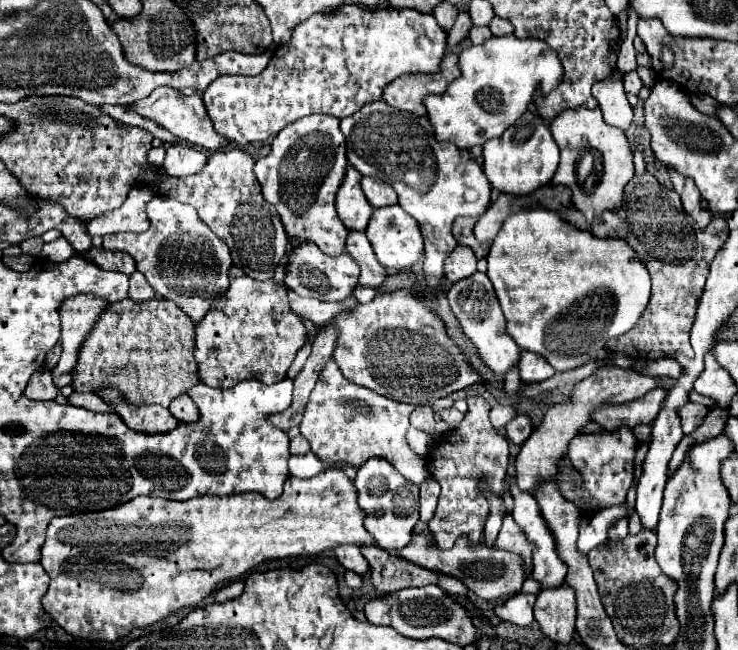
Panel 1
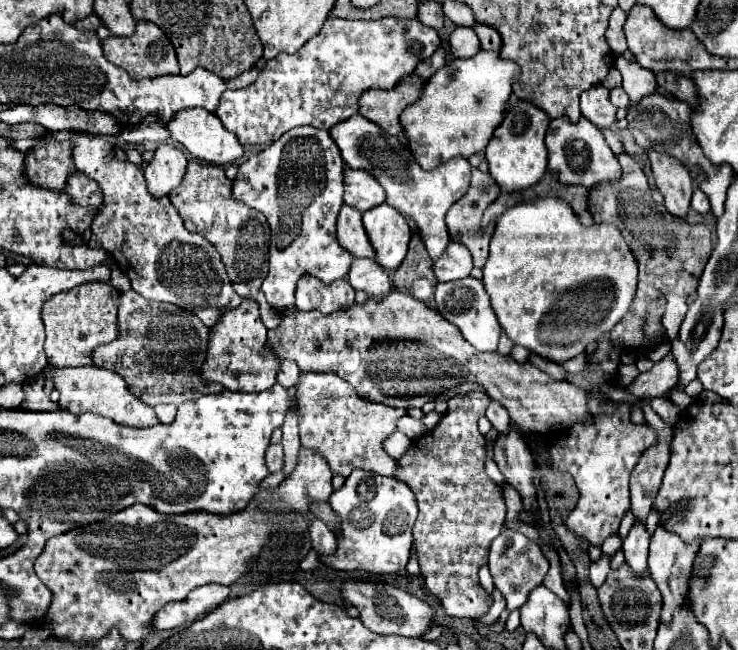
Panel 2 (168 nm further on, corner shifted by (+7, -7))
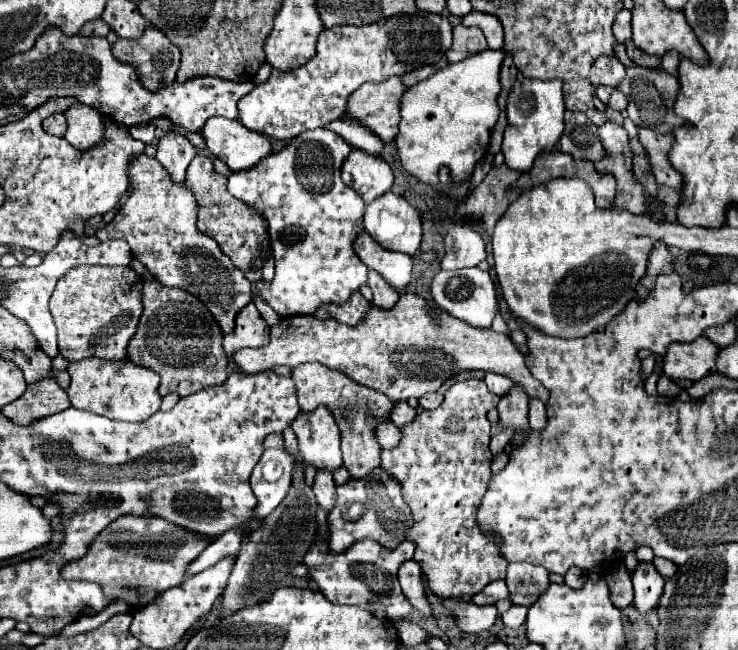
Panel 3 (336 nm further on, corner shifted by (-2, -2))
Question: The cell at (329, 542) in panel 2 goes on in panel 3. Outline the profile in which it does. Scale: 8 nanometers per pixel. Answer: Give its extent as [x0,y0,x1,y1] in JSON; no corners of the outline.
[313,471,335,513]

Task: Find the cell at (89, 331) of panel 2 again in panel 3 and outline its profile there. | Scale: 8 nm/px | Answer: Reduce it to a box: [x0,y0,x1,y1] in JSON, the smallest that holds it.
[49,267,143,361]

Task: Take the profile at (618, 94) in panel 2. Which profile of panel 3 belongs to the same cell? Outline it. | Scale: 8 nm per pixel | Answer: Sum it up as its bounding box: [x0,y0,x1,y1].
[609,89,629,111]

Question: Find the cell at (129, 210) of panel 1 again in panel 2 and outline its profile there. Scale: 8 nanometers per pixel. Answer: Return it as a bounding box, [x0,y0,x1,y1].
[144,144,188,196]

